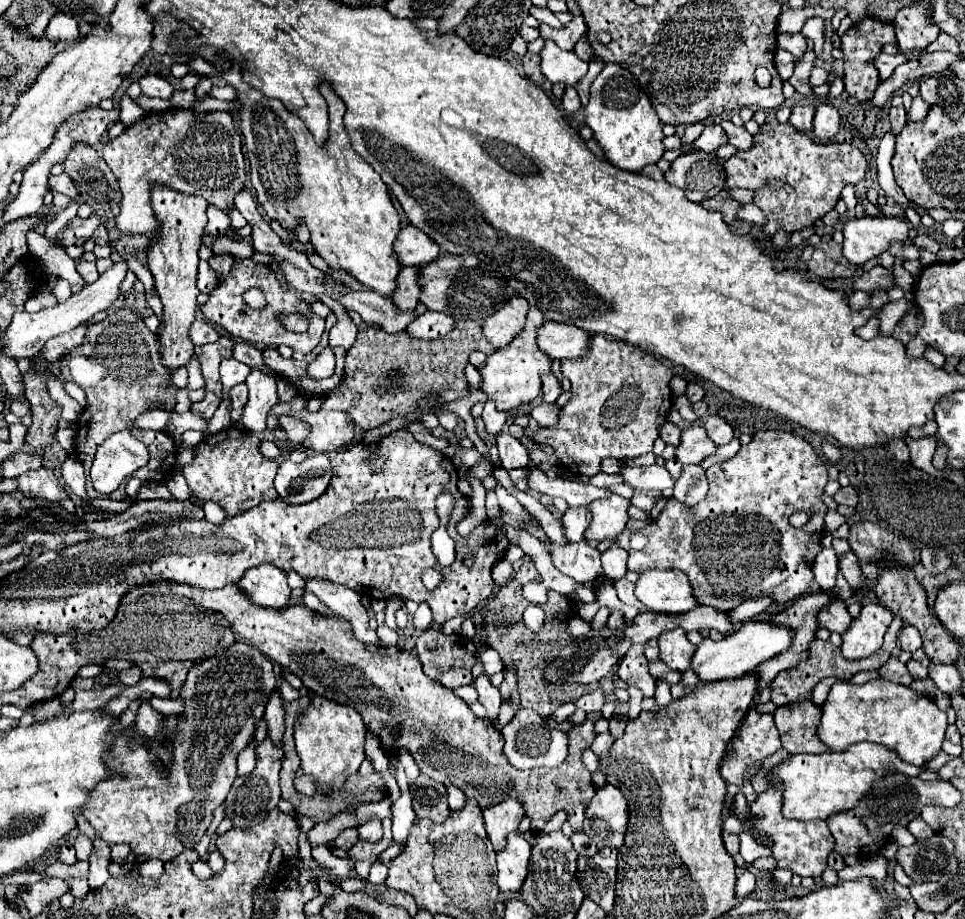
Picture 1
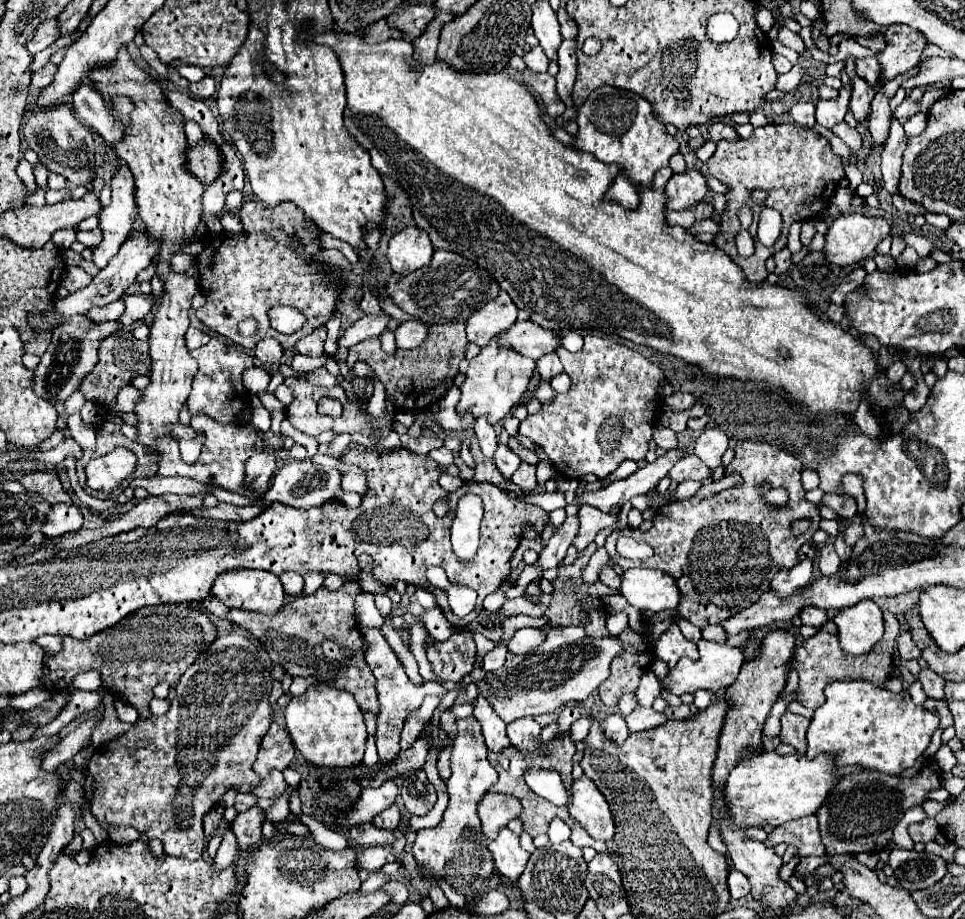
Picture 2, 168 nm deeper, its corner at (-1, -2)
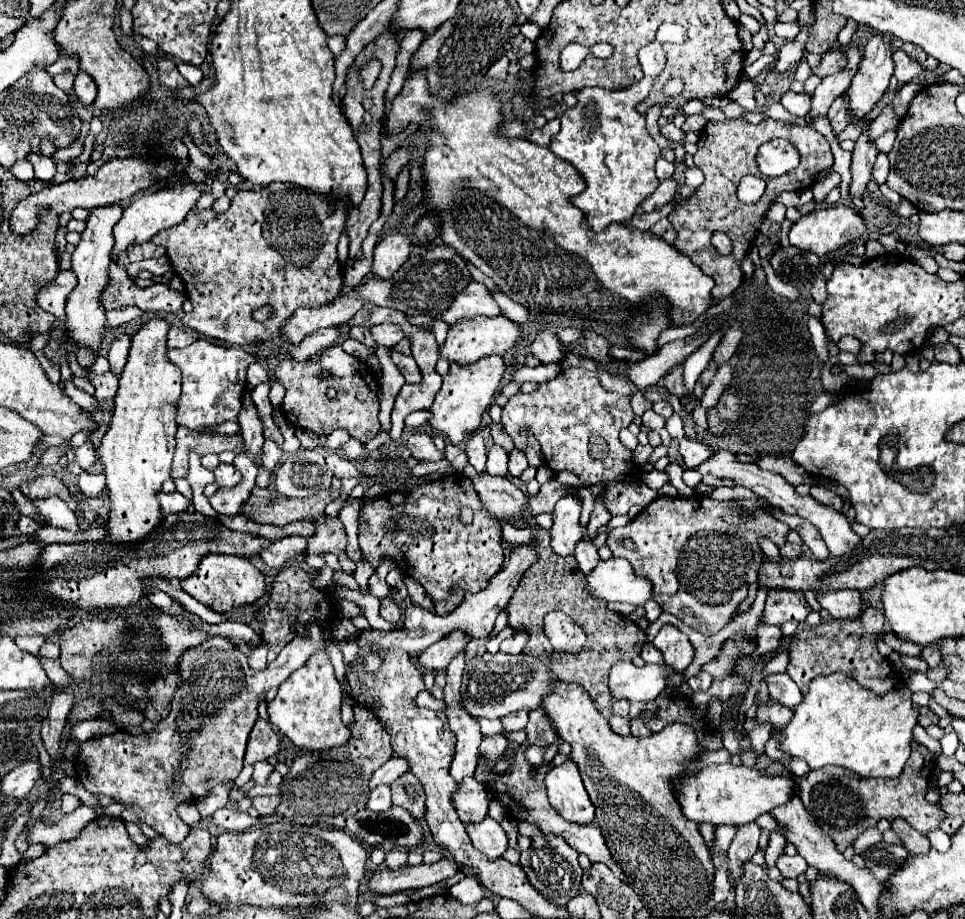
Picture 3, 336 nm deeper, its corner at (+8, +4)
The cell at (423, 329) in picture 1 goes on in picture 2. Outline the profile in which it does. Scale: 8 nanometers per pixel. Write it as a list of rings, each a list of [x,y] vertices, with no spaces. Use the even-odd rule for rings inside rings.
[[[407,321],[407,323],[401,323],[395,331],[395,345],[399,349],[415,349],[417,345],[423,343],[427,335],[427,327],[423,323],[417,323],[417,321]]]

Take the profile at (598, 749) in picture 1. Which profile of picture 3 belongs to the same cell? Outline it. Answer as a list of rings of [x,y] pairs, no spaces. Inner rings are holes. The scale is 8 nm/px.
[[[612,715],[612,717],[608,719],[608,723],[610,723],[612,731],[618,733],[618,735],[628,735],[628,733],[630,733],[630,723],[628,723],[628,719],[624,719],[624,717]]]

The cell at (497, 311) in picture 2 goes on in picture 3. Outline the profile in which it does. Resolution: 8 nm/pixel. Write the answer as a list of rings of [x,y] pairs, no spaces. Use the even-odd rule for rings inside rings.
[[[472,281],[462,293],[458,293],[450,309],[442,315],[442,321],[446,321],[448,325],[454,325],[462,319],[472,319],[480,315],[496,317],[500,315],[500,307],[484,283]]]

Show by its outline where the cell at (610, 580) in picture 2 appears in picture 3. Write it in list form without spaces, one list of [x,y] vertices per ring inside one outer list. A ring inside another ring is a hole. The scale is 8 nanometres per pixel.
[[[584,539],[576,545],[574,555],[576,555],[578,567],[582,569],[582,573],[584,573],[584,575],[588,575],[588,573],[596,567],[596,561],[600,561],[600,557],[598,557],[598,549],[594,547],[594,543],[584,541]]]

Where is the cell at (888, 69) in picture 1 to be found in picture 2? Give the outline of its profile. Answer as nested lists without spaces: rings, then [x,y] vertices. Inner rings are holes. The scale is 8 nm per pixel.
[[[865,57],[865,59],[855,59],[855,73],[857,77],[865,79],[871,87],[877,87],[877,71],[879,71],[879,63],[875,57]]]

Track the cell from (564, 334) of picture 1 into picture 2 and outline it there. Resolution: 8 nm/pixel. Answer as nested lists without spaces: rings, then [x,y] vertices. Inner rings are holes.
[[[515,321],[509,329],[499,333],[497,339],[499,339],[499,347],[515,349],[523,357],[529,357],[535,361],[541,355],[553,353],[561,345],[561,341],[553,331],[547,331],[531,321]]]

